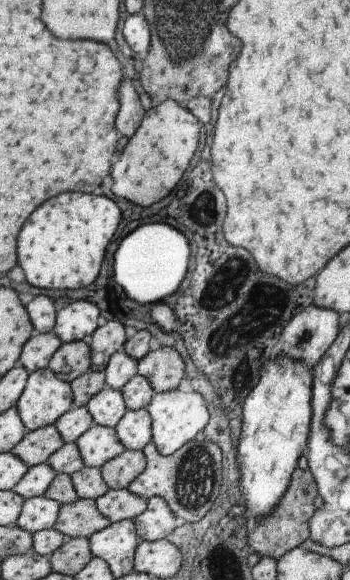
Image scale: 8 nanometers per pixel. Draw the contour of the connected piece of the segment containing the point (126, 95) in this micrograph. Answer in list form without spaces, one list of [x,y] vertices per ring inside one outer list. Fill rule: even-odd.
[[[123,59],[123,78],[121,79],[120,88],[118,88],[118,104],[120,104],[120,110],[118,110],[118,116],[116,116],[116,130],[130,138],[136,127],[140,124],[143,114],[145,113],[140,102],[138,101],[138,95],[132,88],[130,75],[127,73],[129,68],[128,60]]]

